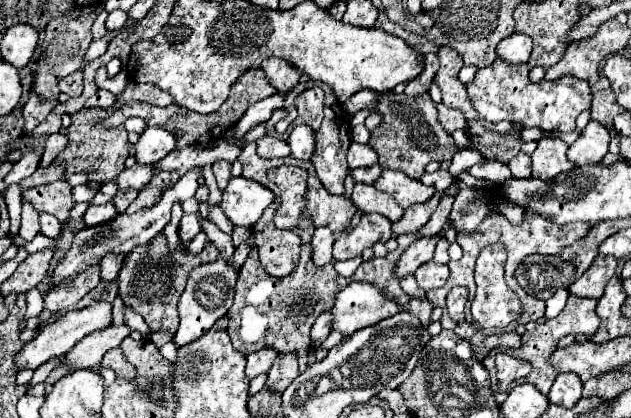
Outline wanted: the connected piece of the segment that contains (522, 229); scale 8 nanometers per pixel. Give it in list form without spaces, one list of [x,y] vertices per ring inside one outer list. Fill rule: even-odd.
[[[524,210],[524,222],[520,222],[518,226],[514,226],[514,224],[510,224],[504,216],[500,216],[500,214],[490,214],[488,218],[484,218],[484,222],[482,222],[472,234],[468,234],[468,232],[458,232],[456,242],[462,246],[464,256],[462,256],[462,260],[458,260],[458,262],[448,262],[448,266],[450,266],[450,276],[448,276],[446,284],[444,284],[442,288],[438,288],[438,290],[426,292],[426,296],[428,296],[428,300],[430,300],[434,306],[440,306],[440,308],[446,310],[446,296],[448,296],[448,290],[454,288],[454,286],[464,286],[464,288],[468,288],[470,298],[468,298],[468,303],[465,307],[465,319],[468,320],[470,324],[474,324],[470,312],[470,300],[472,300],[474,290],[476,290],[476,286],[474,286],[474,264],[476,264],[476,258],[478,258],[478,254],[480,254],[480,250],[482,250],[484,246],[502,242],[502,244],[506,246],[507,251],[507,261],[505,265],[506,282],[508,286],[518,294],[518,298],[522,300],[522,308],[524,308],[524,314],[522,314],[522,318],[520,318],[518,322],[512,322],[499,331],[499,333],[511,332],[518,325],[525,325],[526,322],[530,322],[530,320],[538,320],[540,316],[544,316],[544,310],[546,310],[546,302],[544,302],[544,300],[538,300],[538,298],[526,294],[520,285],[516,284],[516,280],[514,280],[514,276],[512,276],[514,270],[516,270],[516,266],[526,258],[526,254],[560,254],[560,252],[562,252],[562,242],[560,242],[560,240],[564,240],[564,248],[566,248],[566,246],[570,246],[572,242],[578,242],[578,238],[584,238],[592,226],[594,226],[594,224],[590,224],[590,222],[556,224],[556,222],[552,222],[550,218],[544,218],[544,216],[540,216],[540,214],[532,212],[532,210]]]

